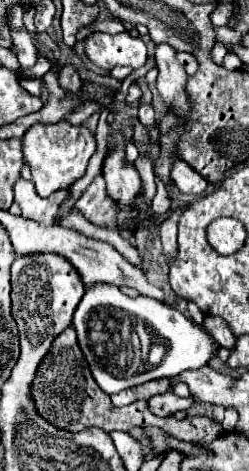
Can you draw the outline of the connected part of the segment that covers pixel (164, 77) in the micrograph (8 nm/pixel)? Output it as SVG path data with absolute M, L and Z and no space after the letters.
M156 44L154 58L156 58L156 66L160 70L156 88L158 88L160 96L164 98L166 106L170 110L176 110L182 116L182 112L188 112L188 108L190 108L190 104L186 100L186 92L184 92L188 76L176 60L176 50L170 48L170 44Z

